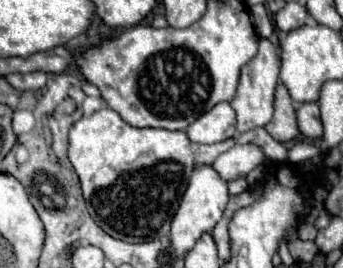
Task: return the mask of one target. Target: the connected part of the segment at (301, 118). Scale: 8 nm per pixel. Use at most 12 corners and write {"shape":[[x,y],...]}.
{"shape":[[316,102],[296,108],[298,130],[306,138],[322,138]]}

